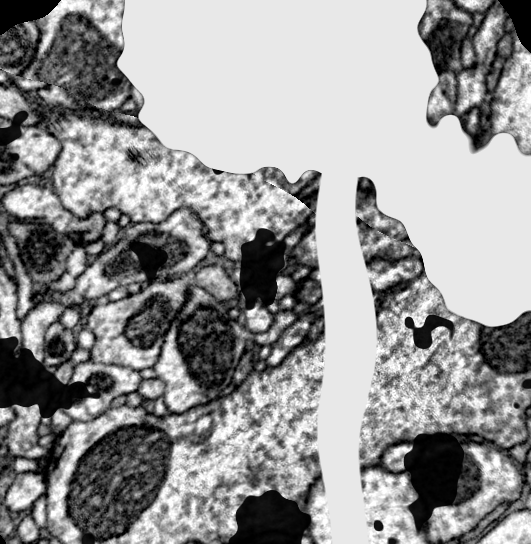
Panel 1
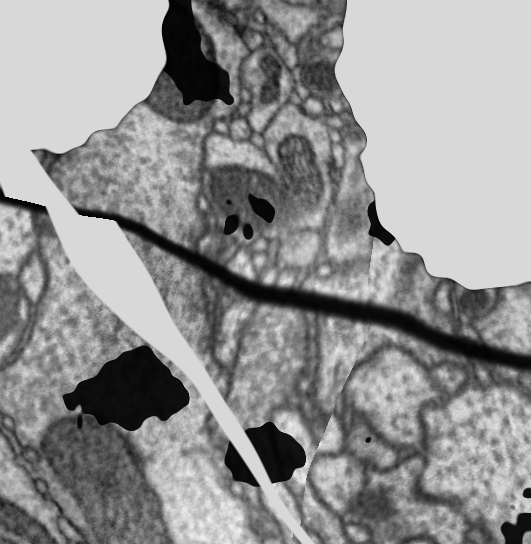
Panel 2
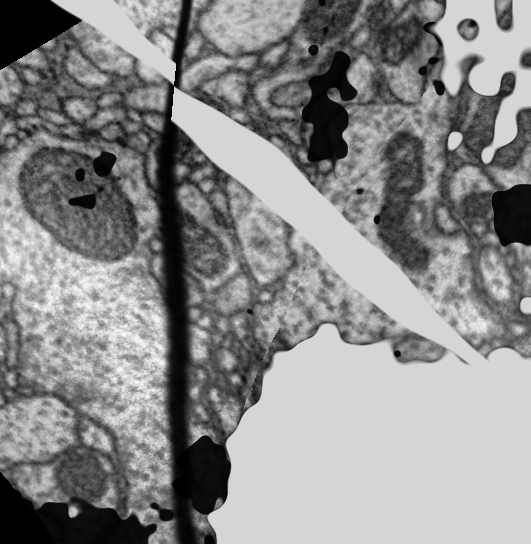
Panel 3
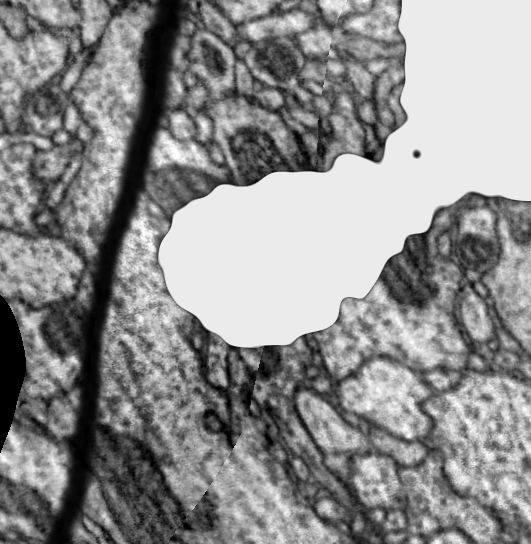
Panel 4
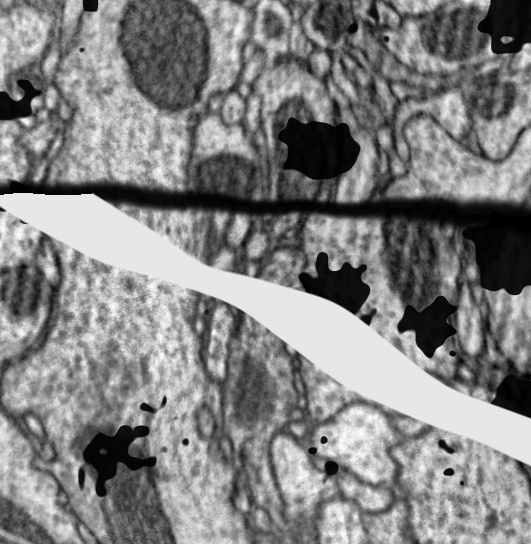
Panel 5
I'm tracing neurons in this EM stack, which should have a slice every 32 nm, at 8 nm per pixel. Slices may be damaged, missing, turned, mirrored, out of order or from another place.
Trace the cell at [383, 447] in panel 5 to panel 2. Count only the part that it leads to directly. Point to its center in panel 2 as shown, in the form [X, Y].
[390, 387]

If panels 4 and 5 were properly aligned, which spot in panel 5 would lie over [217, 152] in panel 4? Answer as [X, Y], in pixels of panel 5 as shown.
[260, 132]

